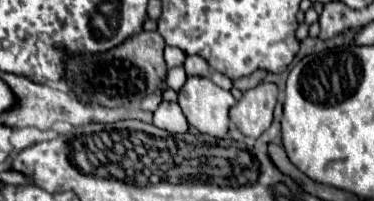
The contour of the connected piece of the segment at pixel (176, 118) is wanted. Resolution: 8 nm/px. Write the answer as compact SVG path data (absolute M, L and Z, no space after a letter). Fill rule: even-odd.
M161 101L159 107L153 111L153 125L169 131L169 133L187 133L187 119L177 103Z

